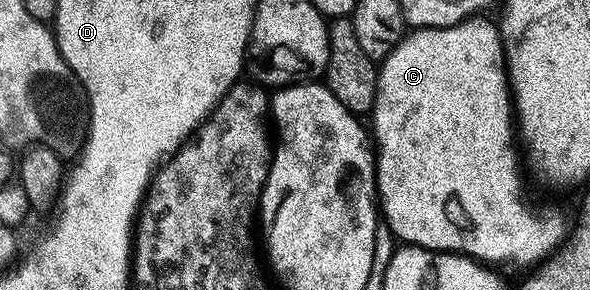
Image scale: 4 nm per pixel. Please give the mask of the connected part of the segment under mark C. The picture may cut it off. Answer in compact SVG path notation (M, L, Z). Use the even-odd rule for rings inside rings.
M474 16L464 18L459 24L447 28L410 29L401 39L401 43L380 63L371 118L371 134L375 139L375 190L379 195L379 210L383 215L384 225L388 226L402 243L421 246L424 250L434 252L463 254L466 258L472 258L482 264L510 262L513 266L536 267L545 262L566 241L565 214L559 207L545 206L542 210L536 210L527 199L521 198L521 166L517 163L517 150L513 147L515 111L511 105L501 32L494 19L492 22L489 16Z

